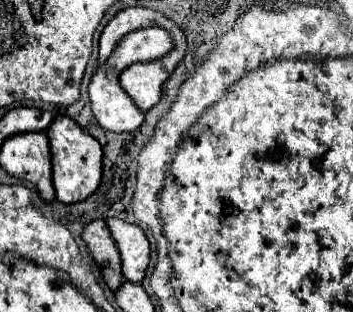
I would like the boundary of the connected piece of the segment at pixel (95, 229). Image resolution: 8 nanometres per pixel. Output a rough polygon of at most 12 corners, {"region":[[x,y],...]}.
{"region":[[91,221],[81,237],[105,283],[123,283],[121,259],[105,221]]}

